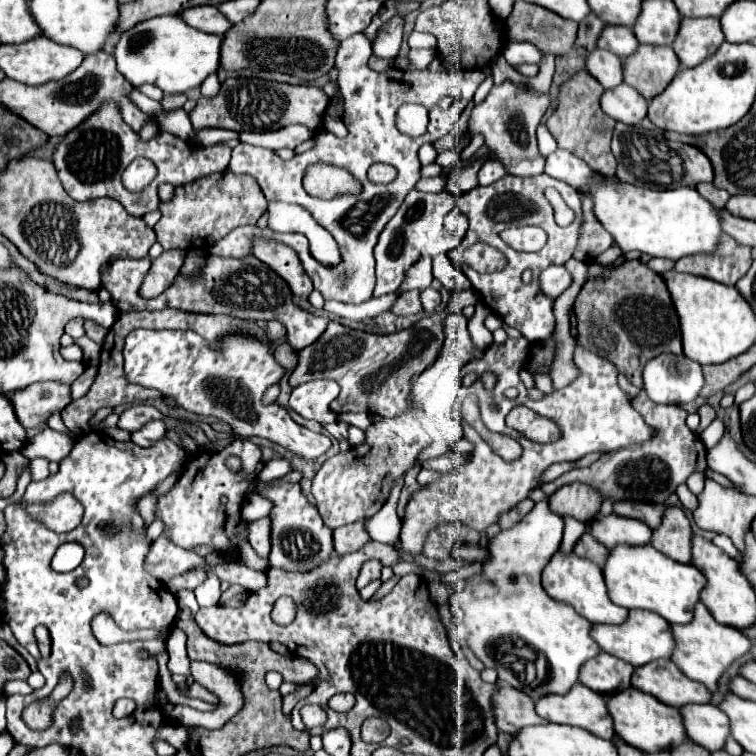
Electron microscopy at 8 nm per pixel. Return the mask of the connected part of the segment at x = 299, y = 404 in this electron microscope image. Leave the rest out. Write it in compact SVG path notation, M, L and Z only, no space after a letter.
M333 380L307 382L293 388L289 405L305 419L329 424L337 420L337 414L331 412L329 404L339 396L339 392L339 384Z

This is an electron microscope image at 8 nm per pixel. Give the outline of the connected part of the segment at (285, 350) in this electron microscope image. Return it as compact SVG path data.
M283 342L281 348L275 350L275 358L277 362L285 368L285 374L289 376L293 372L293 368L297 366L297 352L289 346L289 342Z

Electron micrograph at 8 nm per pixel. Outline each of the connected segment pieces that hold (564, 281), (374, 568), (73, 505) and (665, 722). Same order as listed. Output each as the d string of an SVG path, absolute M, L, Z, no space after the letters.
M549 266L539 276L539 288L541 292L545 292L545 296L557 298L569 284L571 284L571 276L565 270L565 266Z
M367 560L361 570L359 570L359 578L357 578L357 588L361 590L363 586L367 586L371 580L377 580L381 576L381 562L379 560Z
M63 492L61 496L53 498L53 502L43 505L32 504L27 508L27 512L57 534L71 532L81 524L83 518L81 502L75 500L75 496L69 492Z
M625 688L621 692L613 692L607 696L607 708L609 714L613 716L613 730L615 734L625 740L627 744L643 750L643 752L657 752L663 748L671 748L681 744L683 740L687 740L681 716L675 708L661 704L657 698L637 690L637 688Z

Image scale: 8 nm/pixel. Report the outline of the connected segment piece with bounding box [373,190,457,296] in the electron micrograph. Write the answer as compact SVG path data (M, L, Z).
M411 190L407 194L407 198L403 200L401 208L397 210L397 214L387 222L387 226L383 228L373 254L375 254L375 290L373 296L383 296L383 294L395 294L405 270L417 262L417 258L421 256L421 250L427 242L427 230L431 226L431 222L435 220L435 216L443 218L447 212L451 212L451 208L455 206L457 198L451 196L449 192L439 192L439 194L427 194L427 192L419 192L419 190Z

